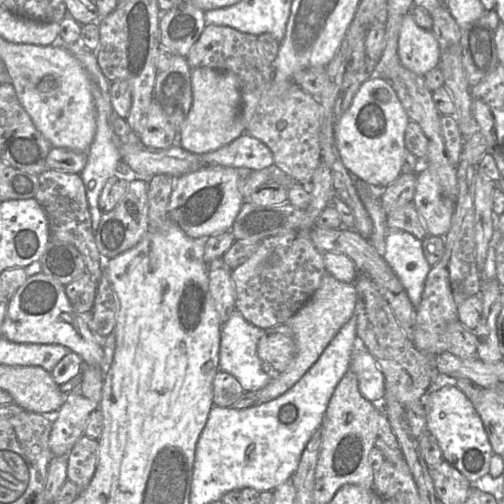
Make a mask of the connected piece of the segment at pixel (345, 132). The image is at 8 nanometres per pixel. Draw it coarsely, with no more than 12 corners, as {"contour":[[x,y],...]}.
{"contour":[[362,83],[335,124],[350,174],[387,187],[410,121],[391,84]]}

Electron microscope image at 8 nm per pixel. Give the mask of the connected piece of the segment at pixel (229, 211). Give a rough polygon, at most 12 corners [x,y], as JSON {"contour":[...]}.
{"contour":[[236,168],[175,178],[167,207],[192,238],[231,231],[244,203]]}

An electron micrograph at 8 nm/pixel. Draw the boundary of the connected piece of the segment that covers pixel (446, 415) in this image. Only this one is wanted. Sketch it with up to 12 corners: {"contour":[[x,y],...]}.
{"contour":[[454,382],[424,399],[427,431],[470,483],[493,455],[479,414]]}

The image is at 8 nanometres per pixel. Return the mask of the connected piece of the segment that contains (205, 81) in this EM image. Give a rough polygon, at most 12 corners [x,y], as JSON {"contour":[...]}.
{"contour":[[191,69],[182,148],[215,151],[245,132],[237,76]]}

